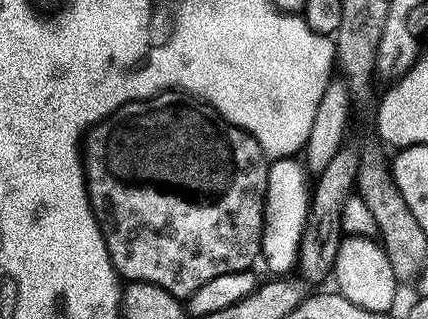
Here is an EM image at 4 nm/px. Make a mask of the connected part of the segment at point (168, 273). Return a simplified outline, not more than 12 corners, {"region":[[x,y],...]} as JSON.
{"region":[[180,91],[88,130],[125,282],[187,299],[261,256],[269,158]]}

